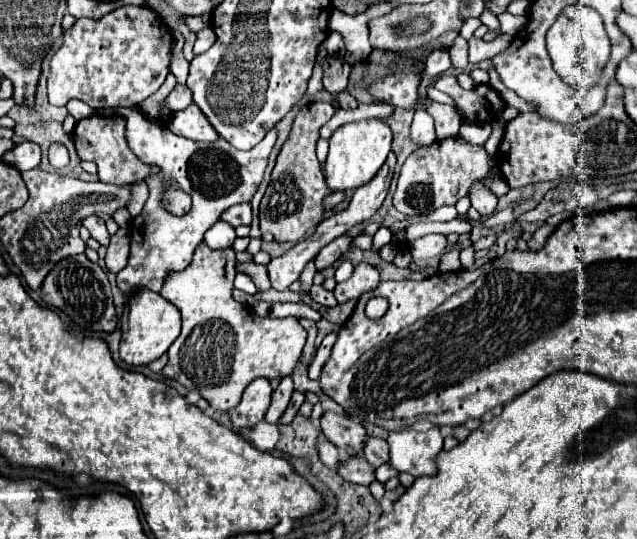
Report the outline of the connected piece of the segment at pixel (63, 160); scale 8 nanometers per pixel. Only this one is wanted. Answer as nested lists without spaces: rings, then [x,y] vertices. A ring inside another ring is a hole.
[[[53,142],[49,146],[49,162],[55,166],[55,168],[65,168],[69,164],[69,152],[65,148],[65,144],[61,142]]]

